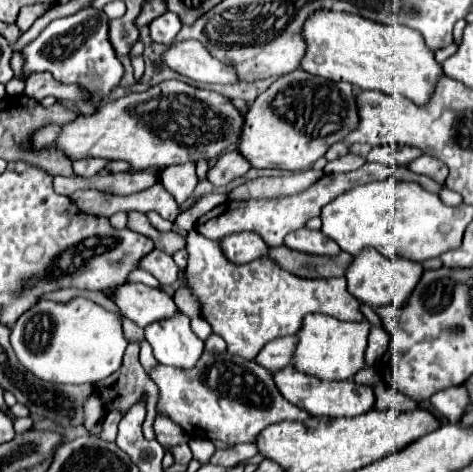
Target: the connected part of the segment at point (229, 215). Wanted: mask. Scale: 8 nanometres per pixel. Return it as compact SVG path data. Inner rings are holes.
M365 164L359 170L353 170L353 172L347 172L347 174L325 174L313 186L309 186L305 192L289 196L289 198L269 200L269 202L267 200L245 200L245 202L227 200L217 210L201 216L195 224L195 230L199 234L211 238L211 240L221 240L227 234L249 230L249 232L257 232L259 236L263 236L269 242L269 246L281 246L285 234L303 228L309 218L319 216L321 208L327 202L331 202L335 196L343 194L345 190L353 188L355 184L365 184Z

